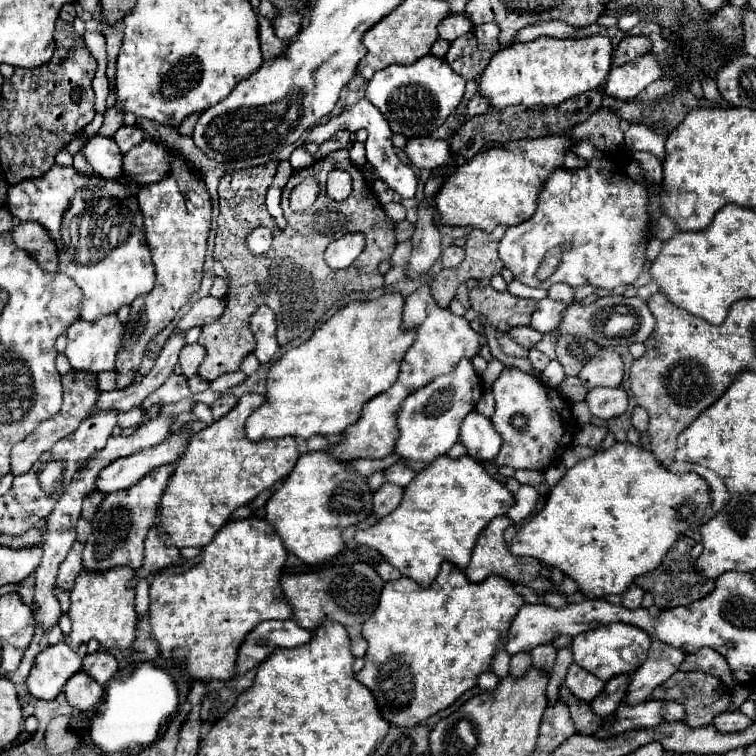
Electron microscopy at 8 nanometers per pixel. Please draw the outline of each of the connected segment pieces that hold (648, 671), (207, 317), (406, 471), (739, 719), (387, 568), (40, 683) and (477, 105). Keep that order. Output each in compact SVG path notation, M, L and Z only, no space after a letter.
M652 638L647 660L629 678L625 702L629 706L645 702L657 686L667 682L679 670L683 658L685 654L679 648Z
M205 296L193 304L193 308L177 322L175 332L181 328L193 328L193 326L205 326L209 322L215 322L221 318L225 310L225 298L215 298L215 296Z
M397 462L397 464L393 464L391 468L385 470L387 482L399 484L399 486L407 486L415 476L417 476L417 472L413 468L409 468L407 464L403 464L403 462Z
M723 712L723 714L719 714L715 720L713 720L713 724L715 724L715 728L719 730L719 732L739 732L739 730L745 730L745 728L749 728L751 724L753 724L753 720L749 720L745 714L741 714L741 712Z
M381 562L381 564L377 564L377 566L375 566L375 570L377 570L377 574L379 574L385 582L401 578L401 572L399 572L395 566L391 566L389 562Z
M65 642L39 652L27 676L29 694L39 700L55 700L63 692L65 682L81 670L83 658L87 654L86 644L73 650Z
M475 94L475 98L471 98L471 102L467 106L467 112L469 112L467 118L477 116L479 112L487 112L487 108L489 108L489 98L481 98L481 96Z

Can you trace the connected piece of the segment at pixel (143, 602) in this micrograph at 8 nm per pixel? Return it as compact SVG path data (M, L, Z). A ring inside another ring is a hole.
M139 580L135 592L137 592L137 614L139 614L139 618L143 618L149 610L149 582Z

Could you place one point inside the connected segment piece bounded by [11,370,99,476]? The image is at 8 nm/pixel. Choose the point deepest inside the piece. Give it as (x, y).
(80, 391)

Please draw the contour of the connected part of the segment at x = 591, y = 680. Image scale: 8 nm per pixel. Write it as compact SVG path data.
M577 664L569 666L567 678L565 678L565 686L579 698L585 702L591 702L605 686L605 682L601 682L597 676L589 674L587 670L583 670Z

